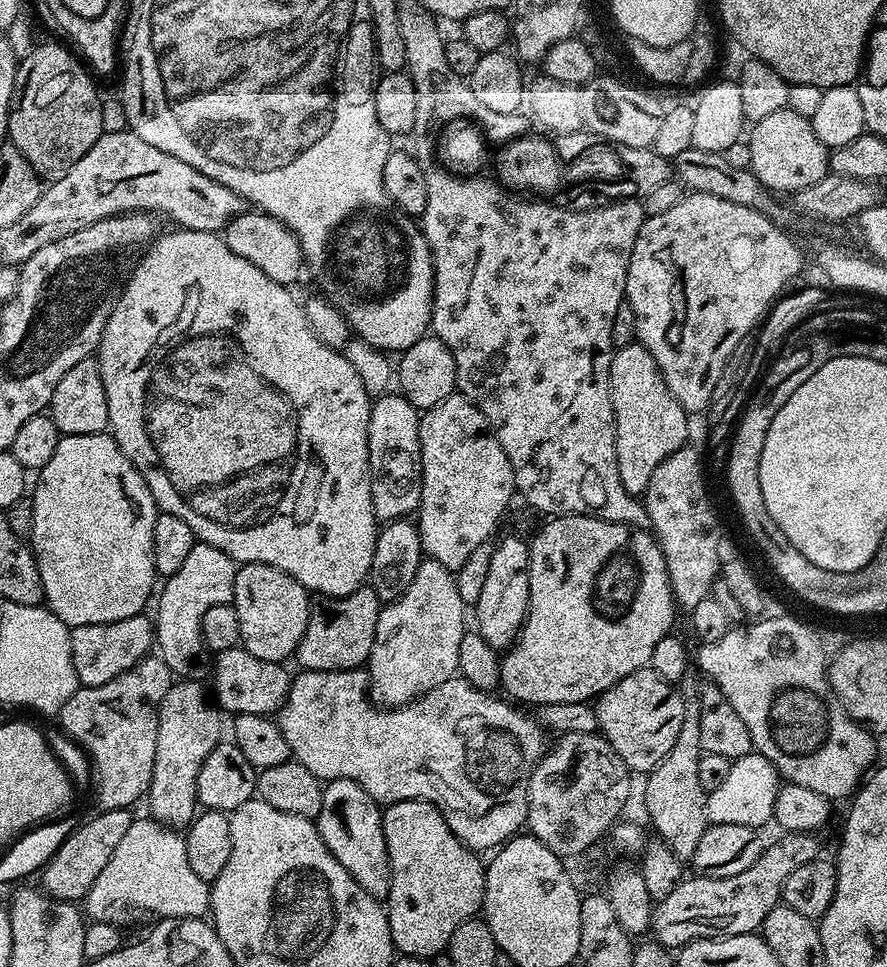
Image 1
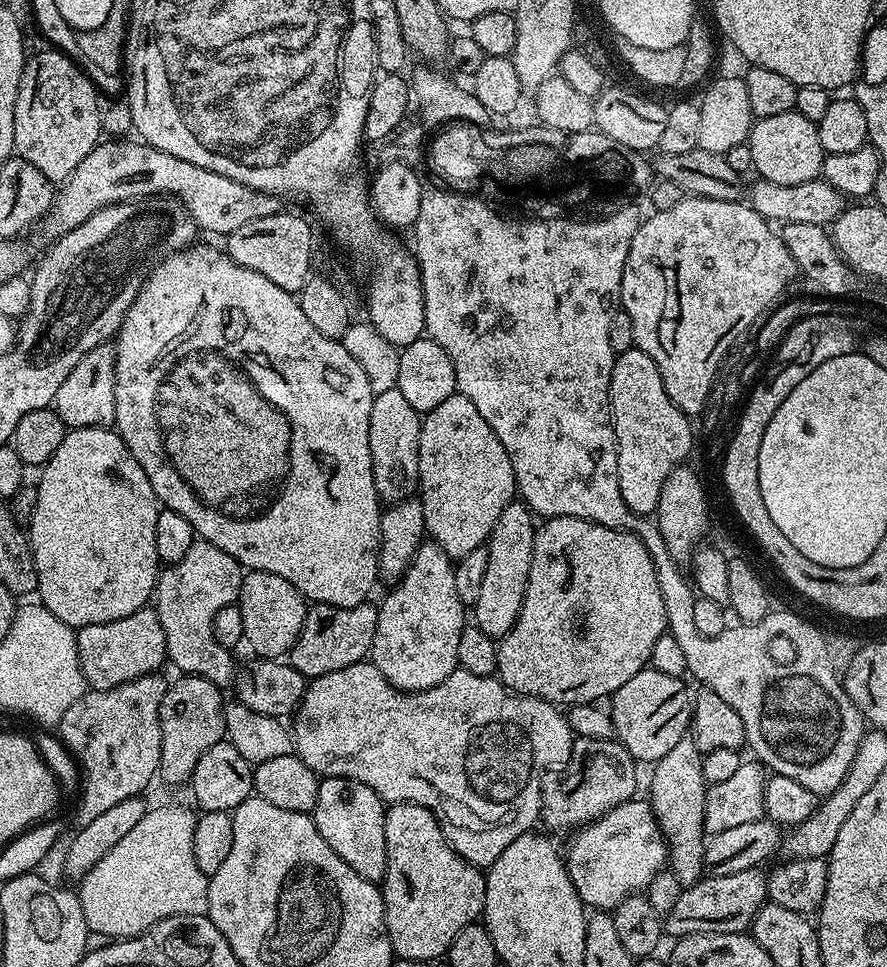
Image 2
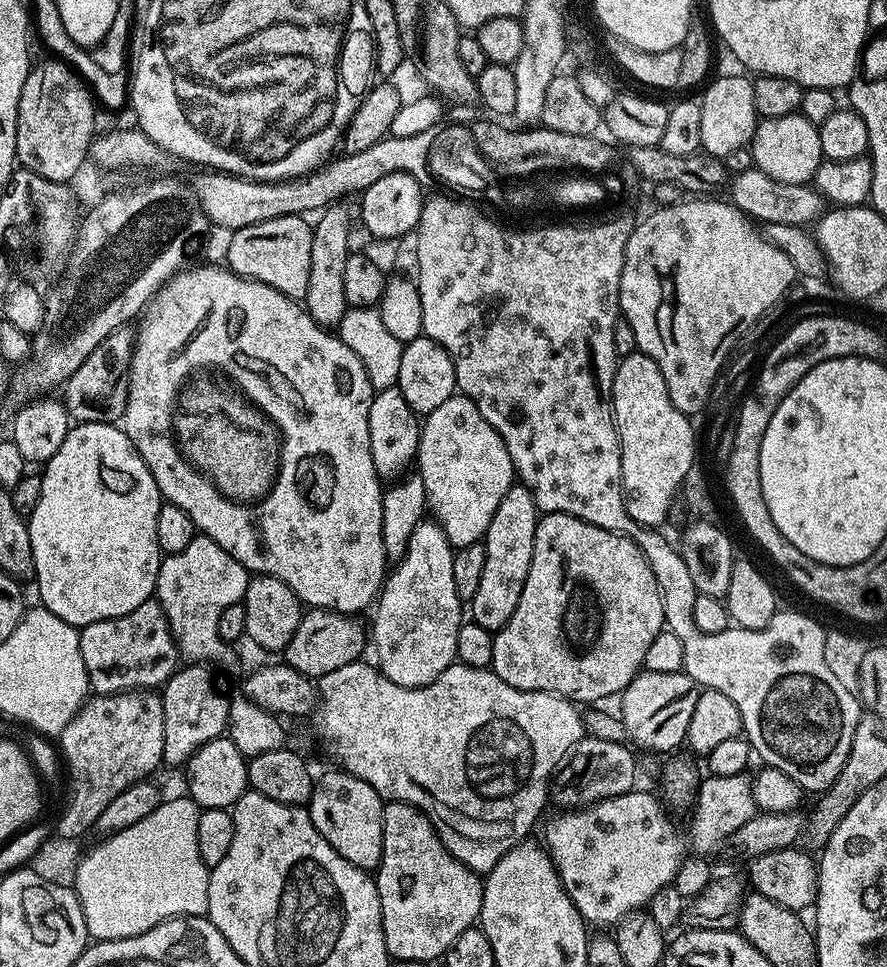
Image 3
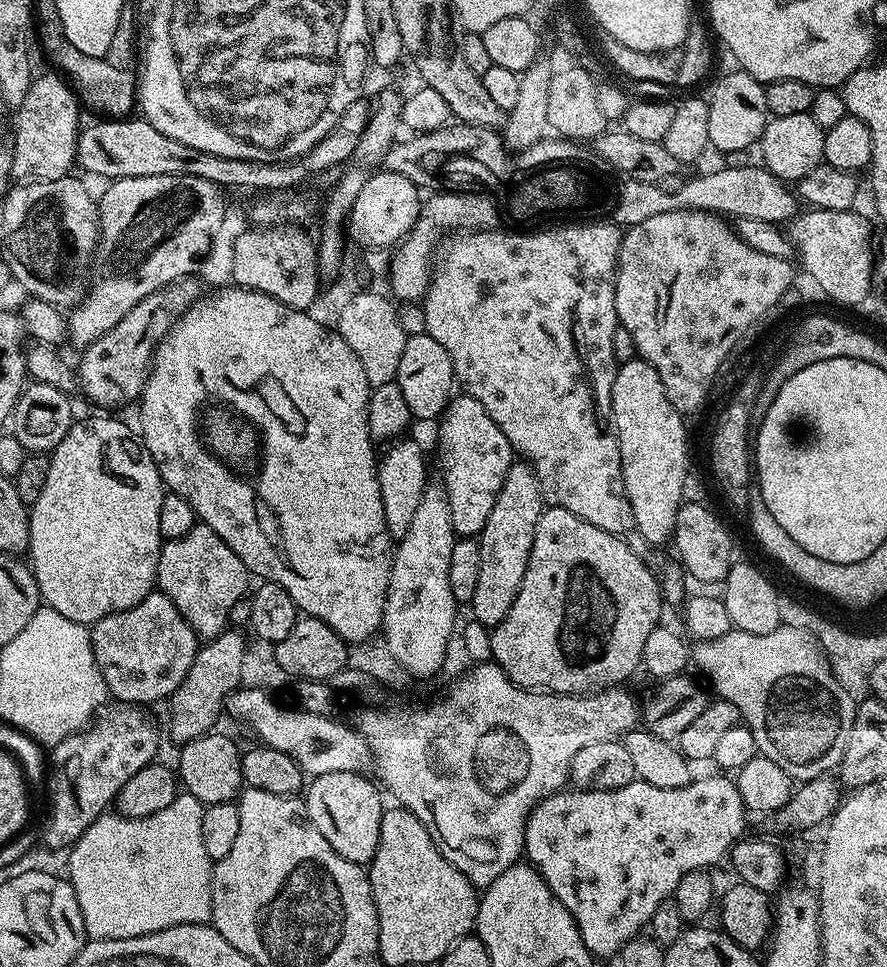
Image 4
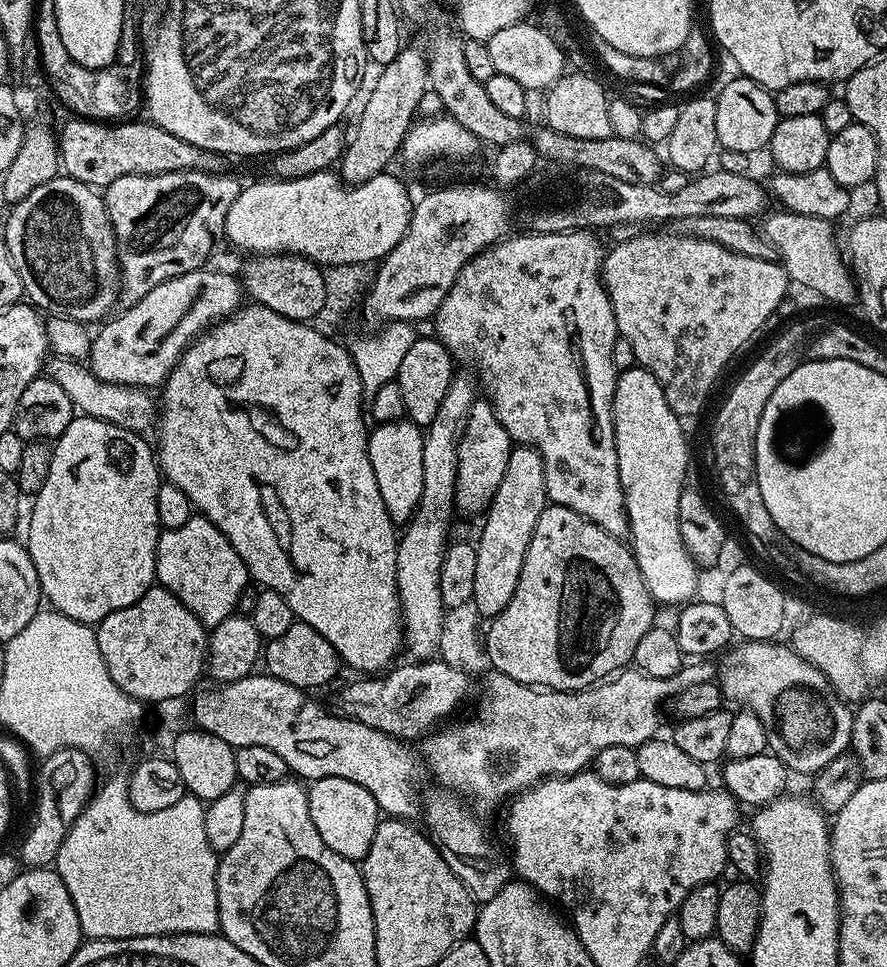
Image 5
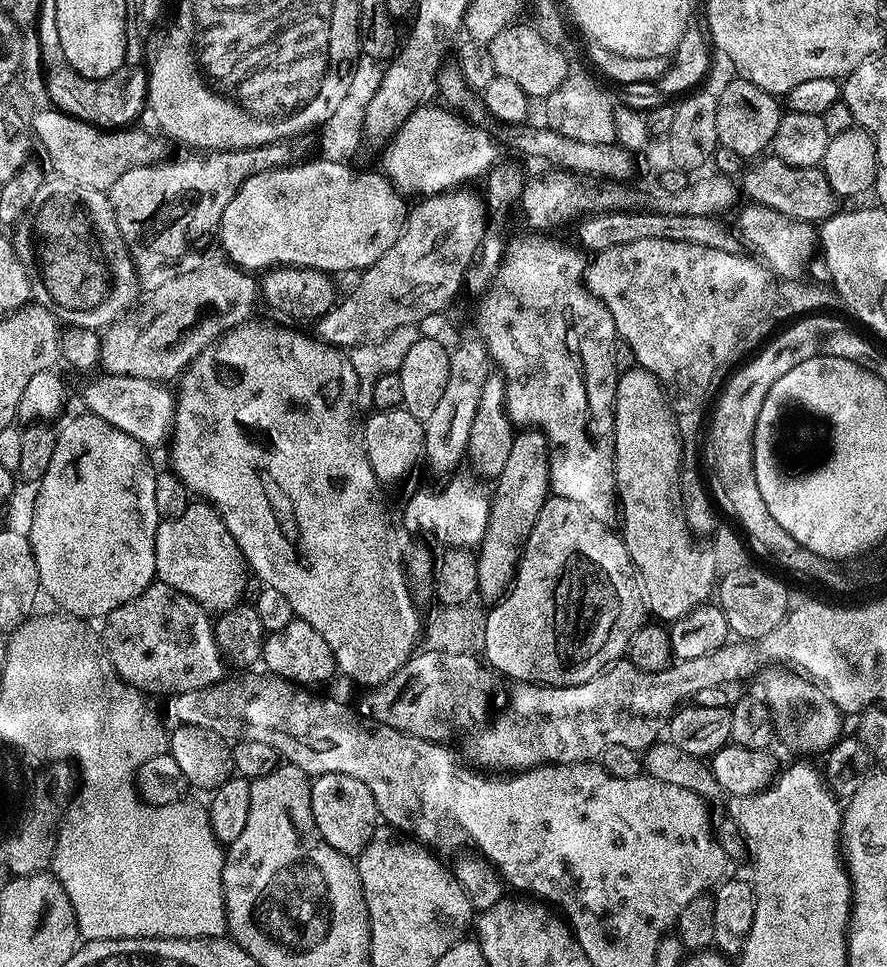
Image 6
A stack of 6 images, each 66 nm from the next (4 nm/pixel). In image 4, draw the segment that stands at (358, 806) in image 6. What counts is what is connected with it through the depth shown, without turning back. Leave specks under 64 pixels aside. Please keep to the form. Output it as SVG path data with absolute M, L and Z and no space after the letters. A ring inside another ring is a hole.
M334 770L311 777L306 788L308 817L314 826L318 826L322 838L326 838L326 842L330 842L330 846L334 846L342 858L365 866L371 864L378 850L378 834L382 830L382 814L386 807L381 789L369 780L360 772Z

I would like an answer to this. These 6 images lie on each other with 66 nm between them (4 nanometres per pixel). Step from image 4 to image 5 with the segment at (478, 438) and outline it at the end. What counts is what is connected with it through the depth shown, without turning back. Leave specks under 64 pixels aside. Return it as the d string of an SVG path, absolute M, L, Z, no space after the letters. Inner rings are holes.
M477 398L464 423L464 433L460 436L458 446L454 500L459 507L461 504L466 511L478 511L477 513L487 509L498 490L498 482L502 482L502 474L506 474L506 462L510 462L513 447L512 435L504 429L502 422L497 418L496 409L487 399Z

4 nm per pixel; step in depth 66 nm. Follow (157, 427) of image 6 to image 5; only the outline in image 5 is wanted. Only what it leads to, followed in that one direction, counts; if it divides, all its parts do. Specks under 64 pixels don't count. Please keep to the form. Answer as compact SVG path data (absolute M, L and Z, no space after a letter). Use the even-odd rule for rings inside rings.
M53 355L46 364L46 375L72 399L73 409L83 415L93 416L111 424L128 428L131 432L147 433L147 428L157 423L158 404L152 401L153 393L147 388L132 388L129 384L111 384L102 382L93 374L91 367L75 360L66 360L62 356Z

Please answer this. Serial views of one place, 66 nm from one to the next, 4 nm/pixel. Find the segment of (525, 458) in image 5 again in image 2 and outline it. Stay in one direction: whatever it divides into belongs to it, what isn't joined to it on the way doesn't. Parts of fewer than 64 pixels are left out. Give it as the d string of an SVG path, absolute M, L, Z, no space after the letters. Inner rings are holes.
M508 504L502 510L502 514L498 514L498 522L494 522L494 530L486 541L488 557L474 605L474 624L493 638L503 638L512 629L524 601L532 561L532 547L536 541L536 528L532 520L534 521L534 513L527 504Z

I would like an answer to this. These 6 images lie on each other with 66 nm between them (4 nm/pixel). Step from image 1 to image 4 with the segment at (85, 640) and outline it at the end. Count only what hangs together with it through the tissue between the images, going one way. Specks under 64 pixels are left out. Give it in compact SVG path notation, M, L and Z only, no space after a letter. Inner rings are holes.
M159 590L152 591L146 599L138 602L138 606L130 606L130 610L115 612L96 621L91 625L90 635L94 662L106 682L109 697L122 704L137 706L149 706L148 704L154 703L155 700L167 701L172 693L178 690L182 678L186 678L198 647L196 632L178 614L178 610L166 598L166 594Z

